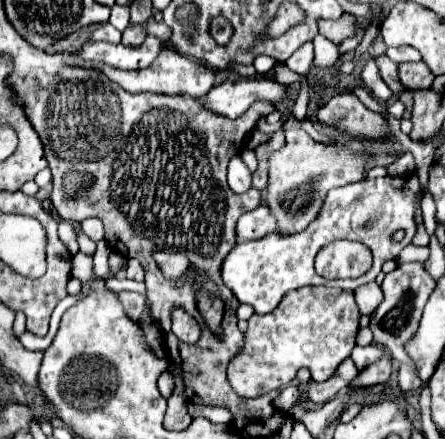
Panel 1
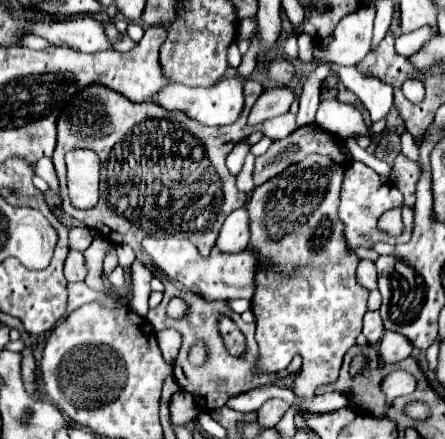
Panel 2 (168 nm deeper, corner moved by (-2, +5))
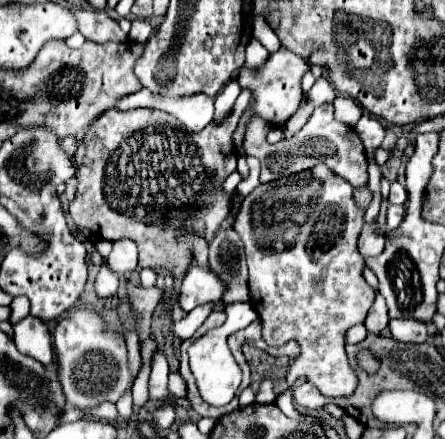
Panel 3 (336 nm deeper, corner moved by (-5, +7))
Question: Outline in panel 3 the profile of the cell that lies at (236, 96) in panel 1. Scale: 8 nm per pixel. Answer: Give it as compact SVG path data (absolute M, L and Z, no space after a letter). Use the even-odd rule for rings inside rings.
M143 87L139 93L133 93L131 97L125 97L123 101L119 101L115 107L117 109L135 109L135 107L159 109L179 119L187 131L195 133L195 131L201 131L213 119L215 99L207 97L205 93L195 93L185 97L167 97Z

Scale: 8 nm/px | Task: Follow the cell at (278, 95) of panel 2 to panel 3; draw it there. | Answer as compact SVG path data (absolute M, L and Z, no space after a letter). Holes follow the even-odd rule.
M321 105L315 109L315 113L309 117L307 125L295 133L289 139L281 139L275 145L269 145L265 141L265 135L269 132L271 126L263 119L253 117L251 123L247 125L245 131L245 153L253 155L261 161L261 183L275 181L279 177L287 177L291 173L299 173L303 169L311 169L317 163L329 165L339 177L347 179L353 187L365 185L367 183L367 159L361 141L357 139L355 129L335 121L333 117L333 105Z

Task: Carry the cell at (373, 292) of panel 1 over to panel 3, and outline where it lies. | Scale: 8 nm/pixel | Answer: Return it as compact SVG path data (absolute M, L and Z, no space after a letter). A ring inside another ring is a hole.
M365 225L359 237L359 253L361 257L377 257L379 253L383 253L383 237L377 235L377 225Z

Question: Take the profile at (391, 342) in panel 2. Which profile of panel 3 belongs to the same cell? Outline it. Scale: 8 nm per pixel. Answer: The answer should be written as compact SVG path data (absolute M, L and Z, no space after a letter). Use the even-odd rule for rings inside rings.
M389 321L389 333L399 343L425 343L427 339L427 327L419 321Z

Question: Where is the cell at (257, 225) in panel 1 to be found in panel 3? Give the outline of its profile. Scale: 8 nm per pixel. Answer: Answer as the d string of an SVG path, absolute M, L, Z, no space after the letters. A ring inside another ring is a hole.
M221 227L209 243L209 265L227 285L227 297L223 297L225 303L249 301L243 243L233 227Z

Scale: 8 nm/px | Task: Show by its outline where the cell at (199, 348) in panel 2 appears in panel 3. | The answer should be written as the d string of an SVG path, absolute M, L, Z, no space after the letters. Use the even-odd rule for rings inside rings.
M233 303L225 309L225 313L229 315L229 319L222 326L207 331L203 337L195 339L193 345L189 347L189 365L197 379L199 393L209 405L217 405L217 407L227 405L233 399L233 395L241 383L241 369L235 363L235 359L231 357L231 351L227 347L227 337L237 329L243 329L245 325L249 325L253 321L253 317L257 317L255 309L251 309L251 303Z

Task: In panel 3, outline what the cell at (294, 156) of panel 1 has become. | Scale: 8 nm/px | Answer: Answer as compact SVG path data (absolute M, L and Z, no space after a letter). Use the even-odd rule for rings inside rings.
M327 169L327 179L313 179L311 171L301 171L281 177L273 183L259 185L249 193L235 217L235 231L243 239L249 259L249 291L252 307L263 323L263 339L271 347L283 347L289 341L301 345L295 373L289 375L289 385L299 377L307 377L323 395L345 397L355 391L357 377L347 363L345 333L365 321L375 293L363 277L363 259L357 251L357 239L363 229L363 213L351 201L351 185Z

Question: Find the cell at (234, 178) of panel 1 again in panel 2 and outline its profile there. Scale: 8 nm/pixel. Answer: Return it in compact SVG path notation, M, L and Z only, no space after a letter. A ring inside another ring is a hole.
M248 153L248 155L246 155L246 161L244 161L244 167L242 167L242 173L236 177L236 185L238 185L238 189L244 191L244 193L250 193L250 191L254 189L252 169L254 169L254 155Z

